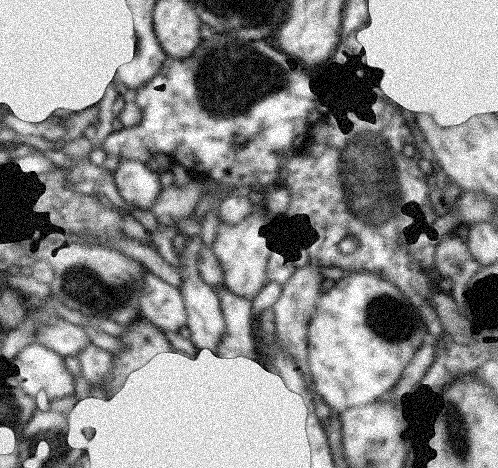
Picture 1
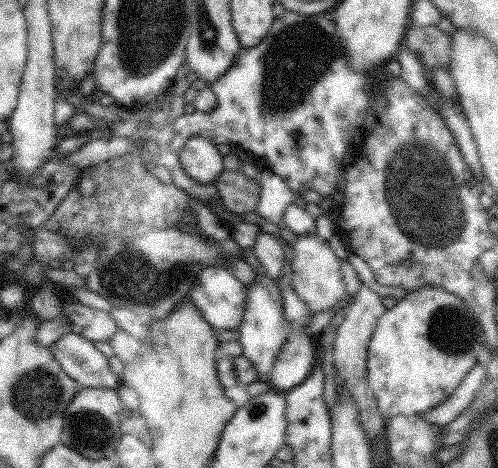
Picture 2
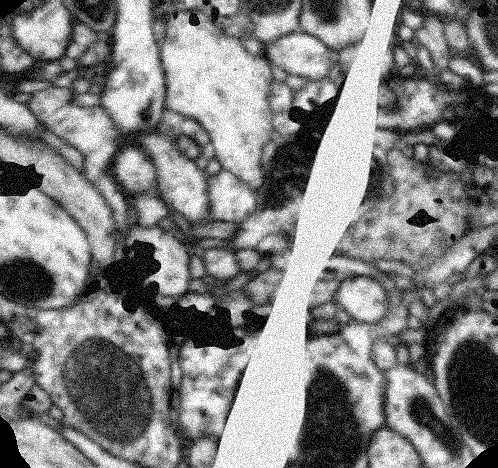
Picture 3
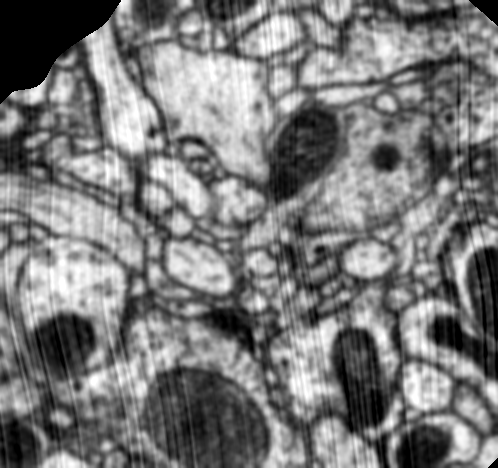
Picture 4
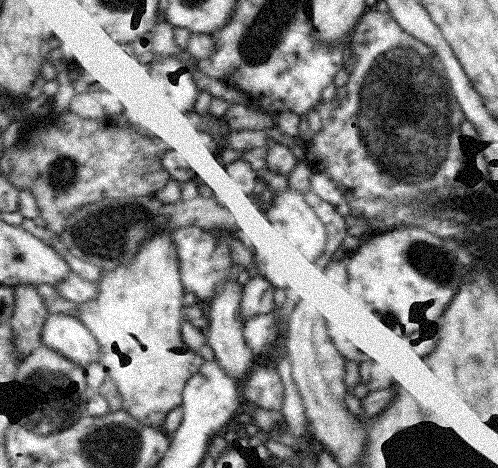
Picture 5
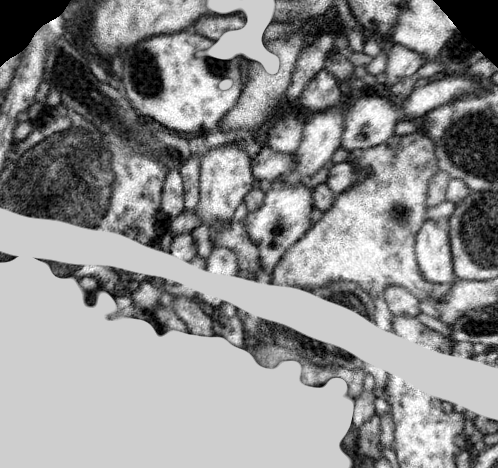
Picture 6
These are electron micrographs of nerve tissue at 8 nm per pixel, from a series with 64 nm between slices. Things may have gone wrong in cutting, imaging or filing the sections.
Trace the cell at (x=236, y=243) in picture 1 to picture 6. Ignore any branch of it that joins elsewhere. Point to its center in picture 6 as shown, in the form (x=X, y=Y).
(x=226, y=177)

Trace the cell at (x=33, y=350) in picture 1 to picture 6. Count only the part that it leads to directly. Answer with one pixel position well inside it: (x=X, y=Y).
(x=431, y=247)

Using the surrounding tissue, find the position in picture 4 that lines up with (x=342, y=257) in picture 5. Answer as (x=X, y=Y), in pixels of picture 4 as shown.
(x=135, y=271)

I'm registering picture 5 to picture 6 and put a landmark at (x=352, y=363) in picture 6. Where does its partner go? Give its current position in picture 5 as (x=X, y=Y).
(x=70, y=230)

